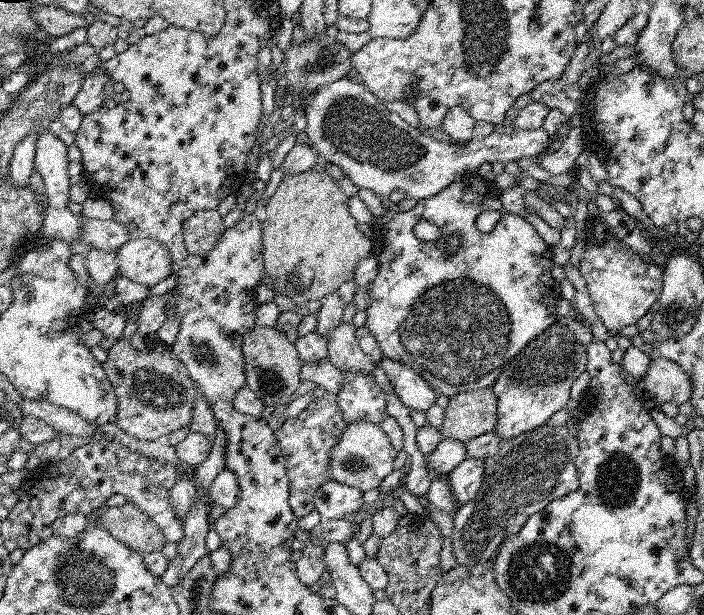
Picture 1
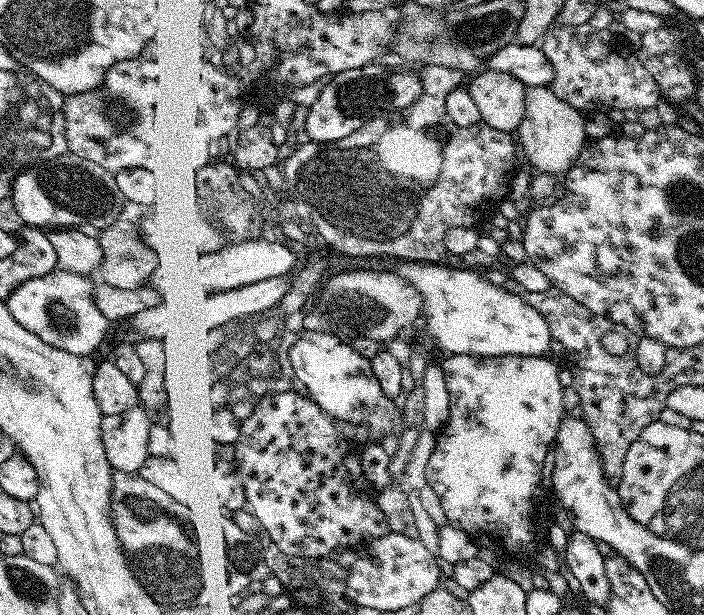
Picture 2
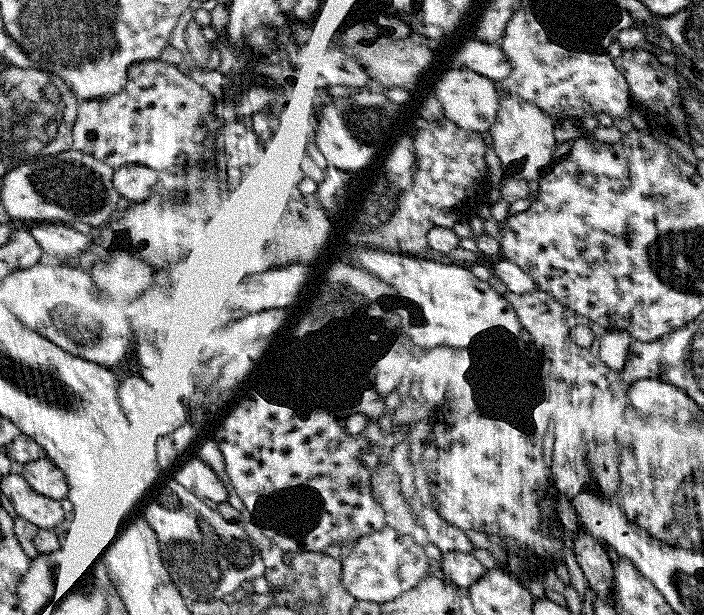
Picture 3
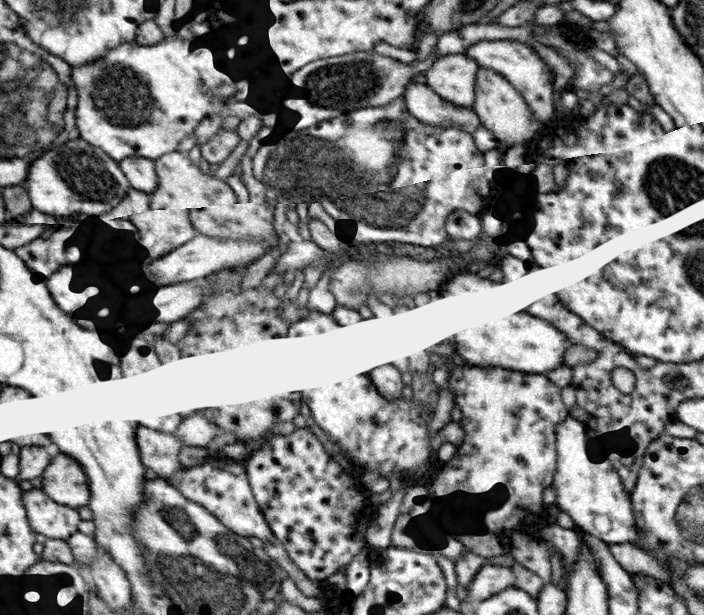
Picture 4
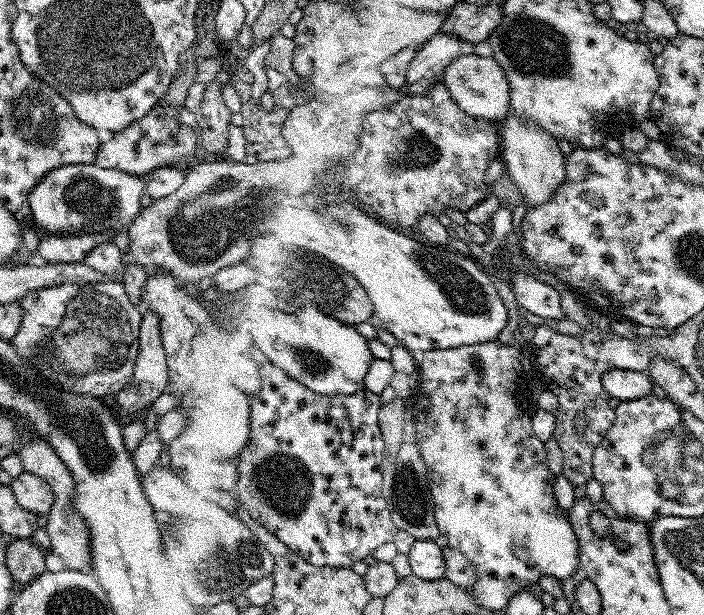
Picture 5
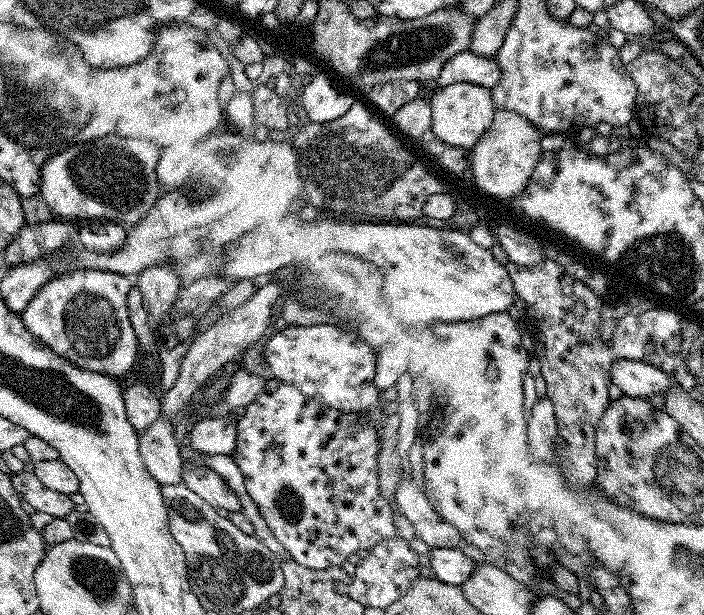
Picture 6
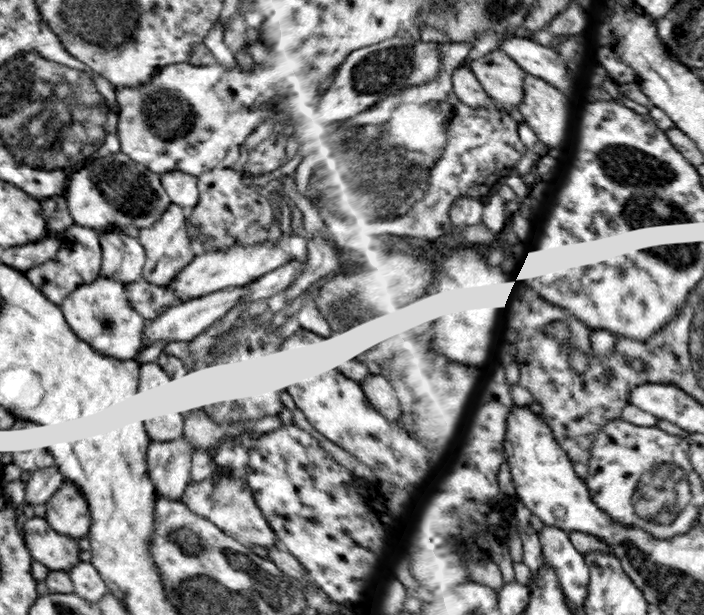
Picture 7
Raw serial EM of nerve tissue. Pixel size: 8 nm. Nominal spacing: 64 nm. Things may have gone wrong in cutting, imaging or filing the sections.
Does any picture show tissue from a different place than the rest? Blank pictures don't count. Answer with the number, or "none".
1

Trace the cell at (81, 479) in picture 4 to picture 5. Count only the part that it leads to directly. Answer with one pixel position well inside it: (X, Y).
(35, 494)

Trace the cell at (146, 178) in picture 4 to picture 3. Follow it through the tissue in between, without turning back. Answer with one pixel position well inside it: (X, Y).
(137, 181)

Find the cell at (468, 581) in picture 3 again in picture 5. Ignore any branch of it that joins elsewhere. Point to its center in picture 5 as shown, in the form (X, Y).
(425, 559)

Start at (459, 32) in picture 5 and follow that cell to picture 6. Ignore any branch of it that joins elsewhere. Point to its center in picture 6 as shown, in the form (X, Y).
(488, 36)

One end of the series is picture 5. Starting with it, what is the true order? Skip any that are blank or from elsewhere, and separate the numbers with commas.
5, 6, 3, 2, 7, 4

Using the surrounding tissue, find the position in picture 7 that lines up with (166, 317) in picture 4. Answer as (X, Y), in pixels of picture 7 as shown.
(175, 339)

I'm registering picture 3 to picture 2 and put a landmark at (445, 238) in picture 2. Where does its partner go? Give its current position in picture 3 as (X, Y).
(428, 237)

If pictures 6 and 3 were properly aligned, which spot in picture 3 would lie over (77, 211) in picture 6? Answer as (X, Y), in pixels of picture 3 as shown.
(31, 211)

